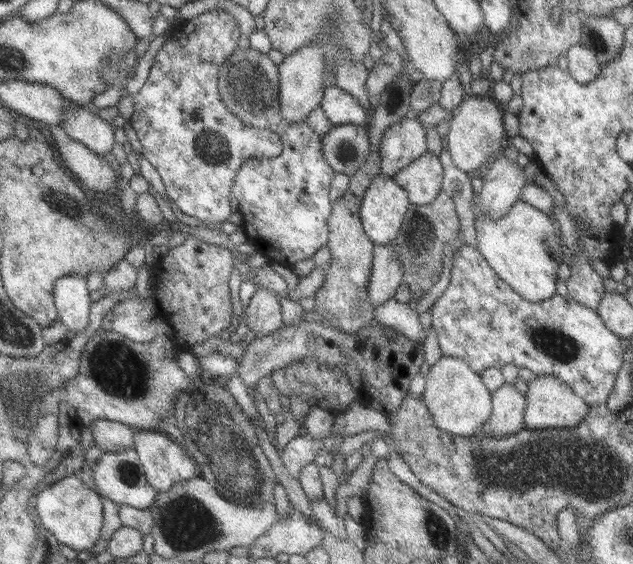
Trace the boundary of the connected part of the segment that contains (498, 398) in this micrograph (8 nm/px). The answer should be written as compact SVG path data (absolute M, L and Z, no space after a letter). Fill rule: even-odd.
M504 383L490 396L490 415L481 426L481 431L494 438L516 433L524 428L522 416L525 396L512 384Z

